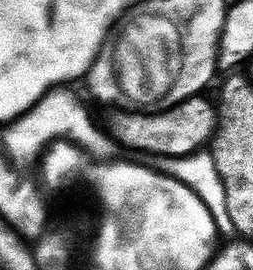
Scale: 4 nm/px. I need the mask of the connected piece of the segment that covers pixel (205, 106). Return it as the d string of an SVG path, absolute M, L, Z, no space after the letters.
M205 96L189 98L171 110L161 112L135 112L130 108L118 108L113 111L114 115L104 123L108 134L118 142L118 145L127 151L135 150L138 154L154 154L158 158L187 158L189 154L197 154L203 149L202 146L211 141L214 131L218 129L218 111L215 103L210 102Z

